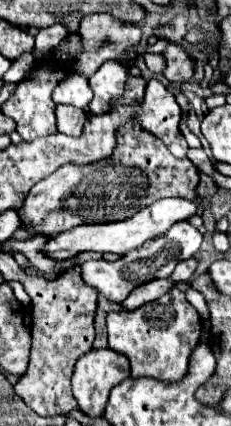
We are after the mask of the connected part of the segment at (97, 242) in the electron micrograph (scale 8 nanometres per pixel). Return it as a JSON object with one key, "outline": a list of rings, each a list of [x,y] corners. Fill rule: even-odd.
{"outline":[[[162,198],[158,202],[154,202],[152,206],[146,206],[142,210],[138,210],[134,216],[120,220],[120,222],[108,222],[108,224],[82,224],[76,226],[68,232],[56,234],[50,238],[50,242],[46,244],[46,254],[50,254],[56,260],[68,260],[74,258],[78,254],[84,252],[116,252],[116,254],[126,254],[134,248],[140,248],[146,240],[158,238],[162,234],[166,234],[166,230],[180,222],[180,220],[188,220],[190,216],[194,216],[198,210],[204,208],[204,200],[184,200],[184,198]]]}

